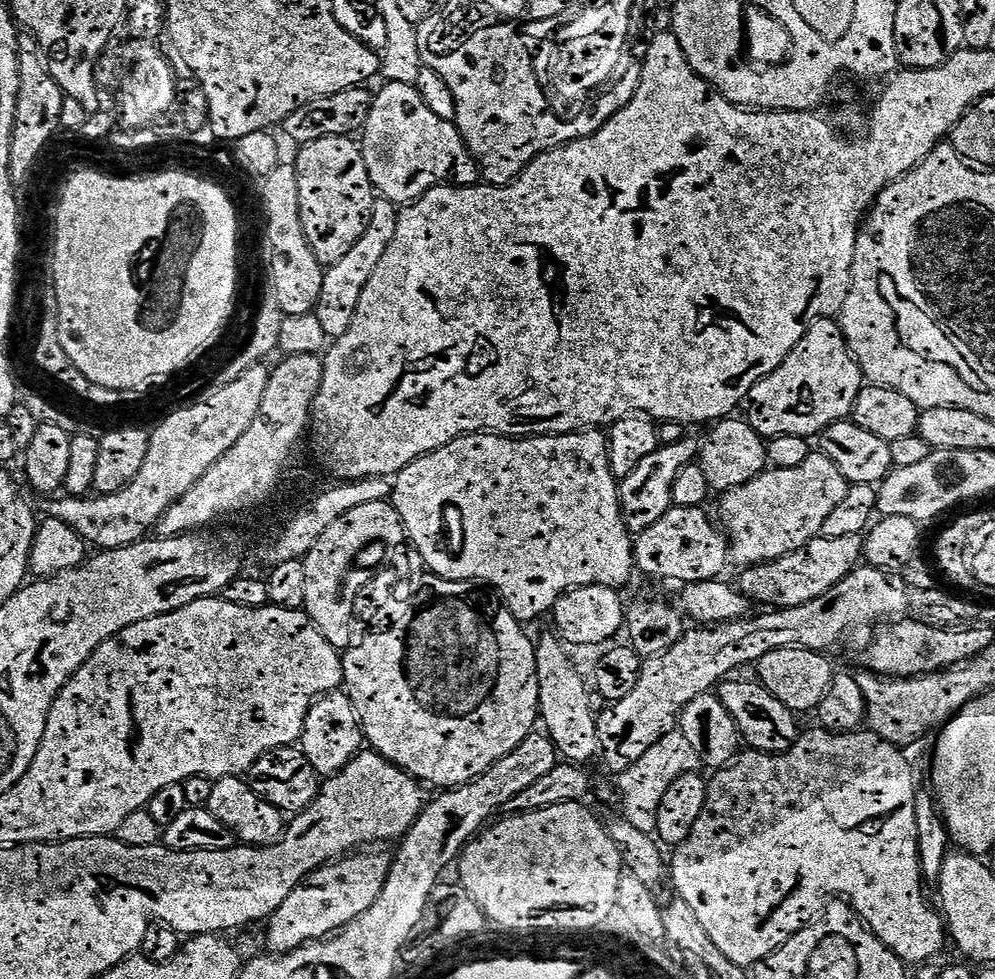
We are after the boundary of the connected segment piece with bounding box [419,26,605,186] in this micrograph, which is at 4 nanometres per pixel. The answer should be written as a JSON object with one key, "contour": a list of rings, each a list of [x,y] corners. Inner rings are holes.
{"contour":[[[428,26],[421,27],[419,29],[420,34],[420,48],[421,48],[421,58],[423,63],[430,70],[434,70],[436,73],[443,78],[446,82],[446,86],[450,86],[450,90],[454,94],[454,102],[456,103],[456,119],[454,121],[456,129],[462,134],[465,144],[468,146],[468,151],[472,153],[473,157],[484,167],[483,179],[487,181],[489,185],[492,186],[503,186],[505,184],[511,184],[525,168],[528,167],[529,162],[534,158],[538,158],[544,152],[550,151],[552,148],[558,148],[562,144],[568,144],[572,140],[578,140],[582,136],[588,136],[591,132],[597,132],[601,126],[604,124],[604,119],[602,118],[602,110],[593,110],[591,114],[584,114],[583,117],[577,120],[577,124],[574,126],[568,126],[566,122],[558,122],[553,117],[552,111],[546,110],[545,107],[545,96],[538,94],[533,87],[529,85],[528,82],[528,72],[525,68],[504,68],[504,64],[492,64],[488,61],[488,52],[480,52],[480,40],[475,40],[474,37],[469,35],[464,38],[457,48],[447,48],[444,42],[438,42],[434,48],[428,48]]]}

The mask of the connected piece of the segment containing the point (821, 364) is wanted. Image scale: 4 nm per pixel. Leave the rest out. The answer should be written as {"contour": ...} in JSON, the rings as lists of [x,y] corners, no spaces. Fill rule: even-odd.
{"contour":[[[835,319],[814,321],[798,346],[766,378],[748,391],[746,419],[758,435],[819,437],[830,425],[849,419],[866,377]]]}

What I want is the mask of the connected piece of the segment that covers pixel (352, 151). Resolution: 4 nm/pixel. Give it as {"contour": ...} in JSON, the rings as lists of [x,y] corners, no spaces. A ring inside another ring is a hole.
{"contour":[[[331,136],[318,138],[318,142],[310,142],[299,149],[294,159],[296,177],[298,178],[298,198],[300,199],[300,217],[302,230],[310,242],[310,250],[314,250],[314,258],[322,265],[342,262],[346,254],[354,247],[354,242],[362,238],[372,217],[372,201],[374,189],[370,182],[370,174],[366,170],[364,153],[361,145],[351,136]]]}

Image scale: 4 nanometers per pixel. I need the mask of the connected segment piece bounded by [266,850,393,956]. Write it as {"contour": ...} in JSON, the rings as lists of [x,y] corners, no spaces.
{"contour":[[[364,850],[359,854],[349,854],[343,860],[333,860],[331,864],[311,872],[267,921],[267,951],[284,956],[298,950],[303,944],[328,939],[350,922],[354,922],[354,918],[366,914],[366,910],[370,910],[370,906],[378,902],[382,886],[386,886],[392,861],[393,857],[387,856],[384,850]]]}

